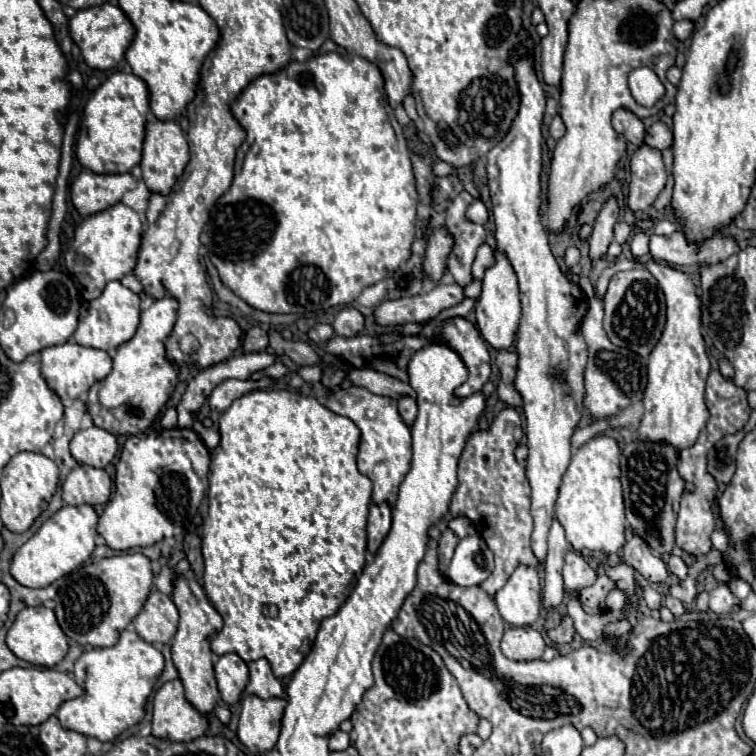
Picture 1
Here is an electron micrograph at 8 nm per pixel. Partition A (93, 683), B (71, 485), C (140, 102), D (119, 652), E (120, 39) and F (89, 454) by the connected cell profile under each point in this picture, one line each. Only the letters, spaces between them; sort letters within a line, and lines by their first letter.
A D
B
C
E
F

